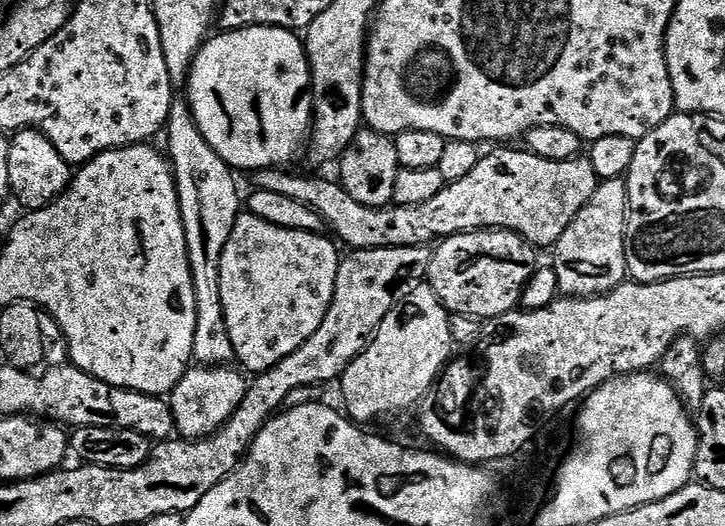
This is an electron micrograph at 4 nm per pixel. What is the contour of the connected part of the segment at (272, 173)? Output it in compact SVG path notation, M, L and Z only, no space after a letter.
M504 146L501 152L481 155L478 166L466 174L466 178L458 178L458 182L445 184L444 189L430 202L422 202L422 206L402 206L392 204L387 208L371 208L362 206L335 179L323 180L320 176L299 176L292 170L280 168L258 168L251 173L253 189L270 190L274 194L283 194L285 198L294 198L304 206L310 206L324 219L329 229L336 231L335 239L341 245L349 244L352 250L362 248L419 248L432 246L447 238L457 236L460 232L478 232L481 230L503 230L516 232L523 240L528 240L537 249L551 249L566 234L566 226L574 222L578 210L590 202L597 186L594 166L586 158L554 162L541 156L536 156L527 150L515 152L512 146Z

